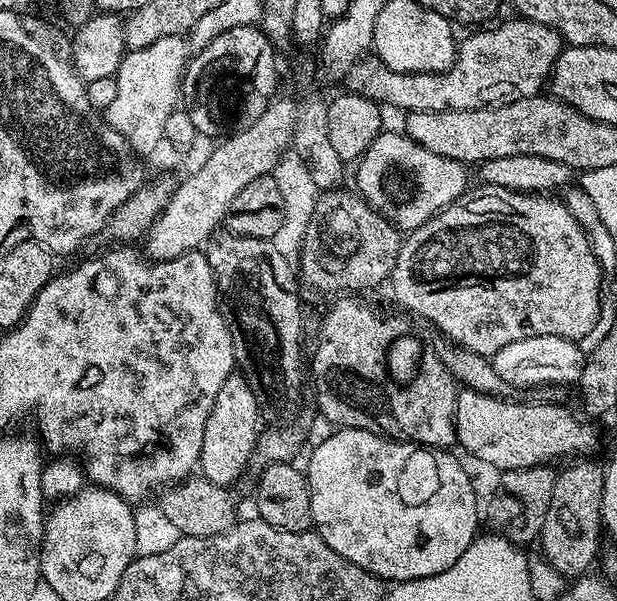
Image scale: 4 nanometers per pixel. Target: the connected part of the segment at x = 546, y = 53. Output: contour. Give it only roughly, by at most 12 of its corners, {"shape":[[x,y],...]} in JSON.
{"shape":[[513,19],[457,45],[445,70],[355,63],[351,89],[416,112],[539,95],[564,41]]}

